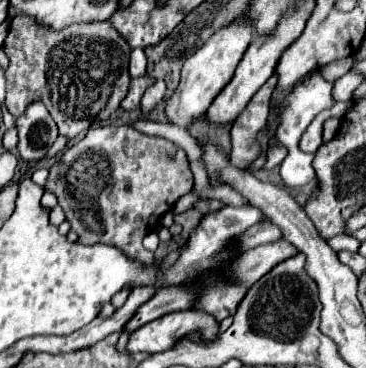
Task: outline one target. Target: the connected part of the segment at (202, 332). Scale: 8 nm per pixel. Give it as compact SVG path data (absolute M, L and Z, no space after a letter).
M183 310L165 314L139 330L135 330L129 338L129 352L165 352L177 344L179 338L187 334L199 334L207 342L215 340L219 334L219 322L203 312L203 310Z

